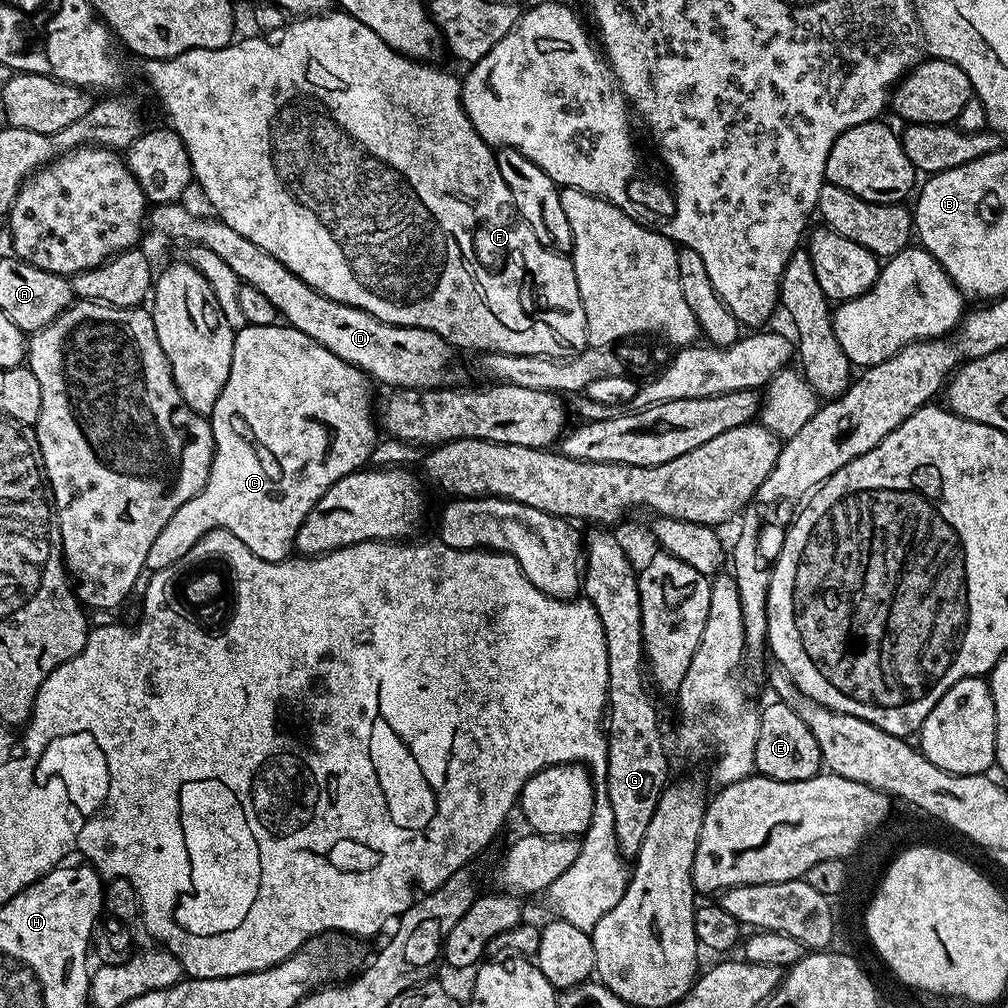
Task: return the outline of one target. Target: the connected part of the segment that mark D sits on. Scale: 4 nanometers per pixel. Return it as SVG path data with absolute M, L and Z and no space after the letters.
M179 202L158 204L149 211L147 223L156 232L172 240L189 240L189 245L200 245L214 250L222 258L233 277L240 284L248 284L262 298L276 307L283 323L289 328L302 330L314 342L326 346L330 354L338 354L346 362L360 368L377 385L389 384L392 390L401 388L442 388L453 383L452 355L454 349L434 330L387 324L366 310L346 306L334 298L326 298L317 288L298 278L278 258L266 254L262 246L254 246L250 238L242 238L238 230L230 230L219 218L190 214Z

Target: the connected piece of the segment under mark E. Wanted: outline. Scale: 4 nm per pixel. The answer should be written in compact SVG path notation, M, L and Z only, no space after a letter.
M779 702L771 703L760 708L755 771L782 782L798 782L817 775L821 771L822 761L818 742L810 726L806 726L806 722L802 722L802 718L798 718L790 706Z

